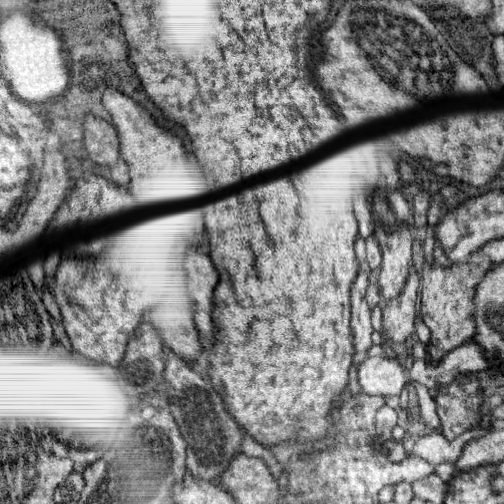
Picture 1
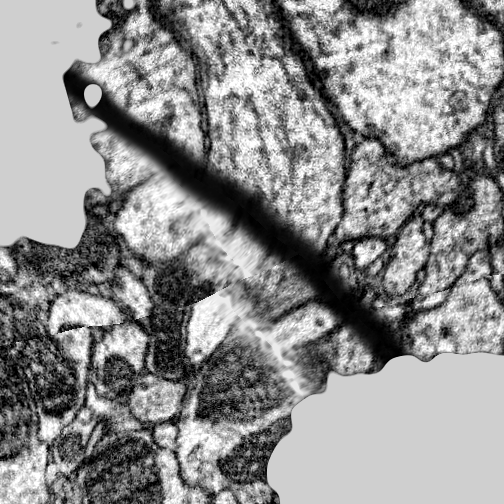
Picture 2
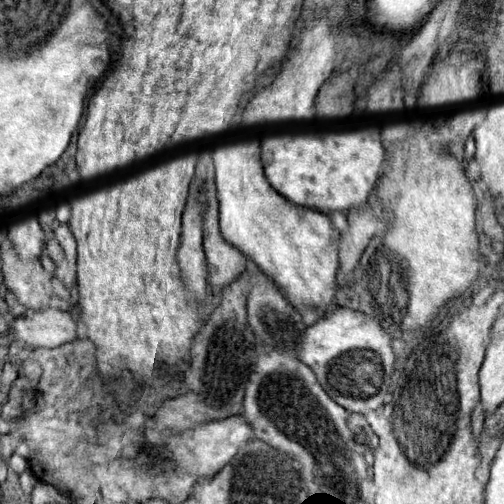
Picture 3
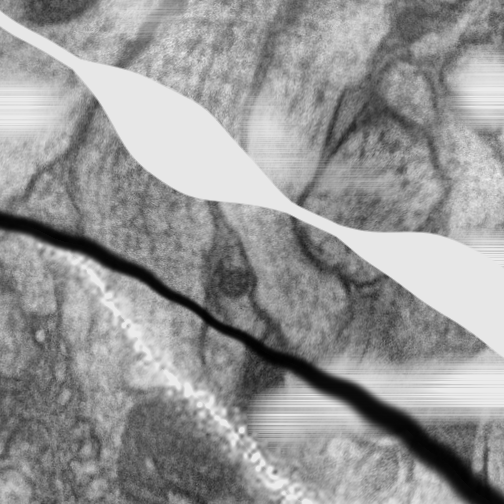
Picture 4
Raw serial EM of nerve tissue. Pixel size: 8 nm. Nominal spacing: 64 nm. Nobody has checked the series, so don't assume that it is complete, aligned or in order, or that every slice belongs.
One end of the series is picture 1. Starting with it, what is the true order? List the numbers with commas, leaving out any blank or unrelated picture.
1, 3, 4, 2

